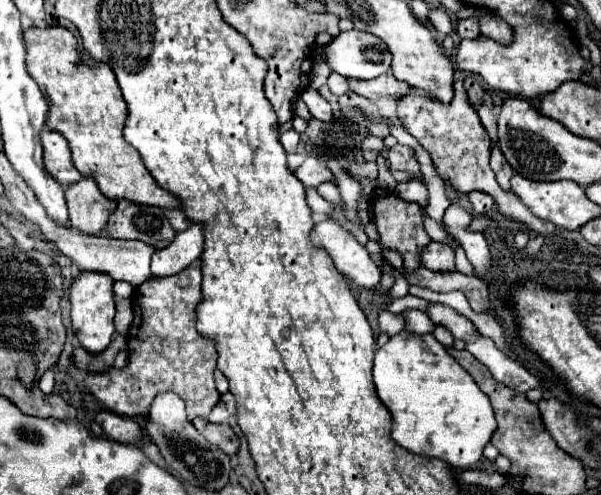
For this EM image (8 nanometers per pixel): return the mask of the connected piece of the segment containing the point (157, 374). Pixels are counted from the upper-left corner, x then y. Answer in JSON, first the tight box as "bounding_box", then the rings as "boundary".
{"bounding_box":[87,261,219,417],"boundary":[[[193,261],[183,273],[173,275],[173,277],[151,277],[149,281],[145,281],[143,285],[139,285],[133,291],[133,305],[135,305],[135,319],[133,325],[129,329],[129,363],[125,369],[111,369],[109,373],[91,373],[87,375],[87,387],[91,389],[91,393],[109,407],[109,411],[123,415],[123,417],[131,417],[131,415],[139,415],[145,417],[153,397],[157,393],[177,393],[185,403],[187,403],[187,413],[191,417],[207,417],[211,413],[211,409],[219,403],[219,391],[215,389],[215,381],[213,381],[213,371],[217,367],[217,349],[213,345],[213,341],[199,337],[195,323],[197,323],[197,315],[195,315],[195,307],[201,301],[201,269],[199,269],[201,261]]]}

